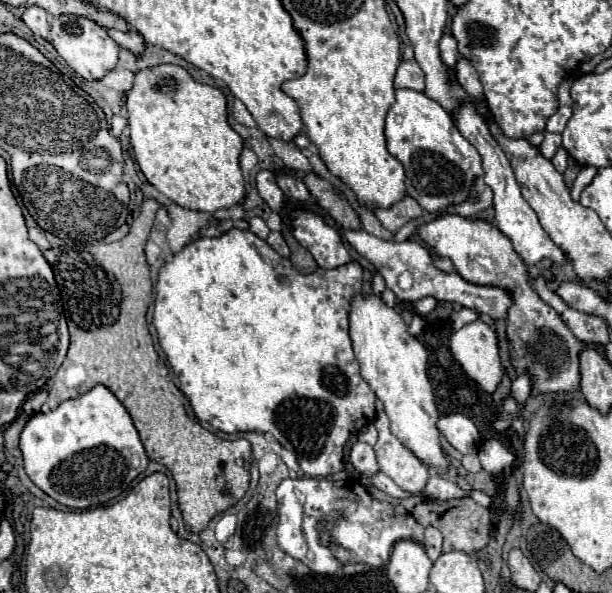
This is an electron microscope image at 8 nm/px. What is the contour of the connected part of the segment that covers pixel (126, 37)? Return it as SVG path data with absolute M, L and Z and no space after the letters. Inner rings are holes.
M107 30L107 34L121 46L131 50L133 54L139 54L145 50L143 46L143 36L139 36L137 32L115 32L115 30Z

